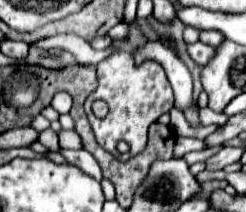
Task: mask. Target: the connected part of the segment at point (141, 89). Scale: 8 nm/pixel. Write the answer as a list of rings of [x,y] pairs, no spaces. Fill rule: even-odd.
[[[138,19],[130,21],[128,23],[128,37],[126,39],[120,39],[120,41],[112,41],[112,49],[114,53],[108,55],[104,61],[98,63],[98,87],[96,91],[92,91],[84,103],[84,109],[86,109],[86,115],[90,119],[90,125],[94,129],[94,135],[96,135],[96,141],[108,151],[112,153],[118,161],[128,161],[132,157],[136,157],[138,153],[142,153],[146,149],[146,143],[148,143],[148,127],[158,121],[158,117],[162,113],[168,113],[174,105],[174,95],[172,95],[172,87],[170,87],[170,81],[164,73],[164,67],[152,59],[144,61],[140,67],[134,65],[134,53],[136,53],[136,47],[142,47],[146,45],[148,39],[146,35],[142,33],[140,25],[138,25]],[[94,99],[104,99],[110,107],[108,115],[104,119],[98,119],[90,105]],[[118,141],[126,141],[130,145],[130,153],[124,153],[120,155],[116,151],[116,145]]]

